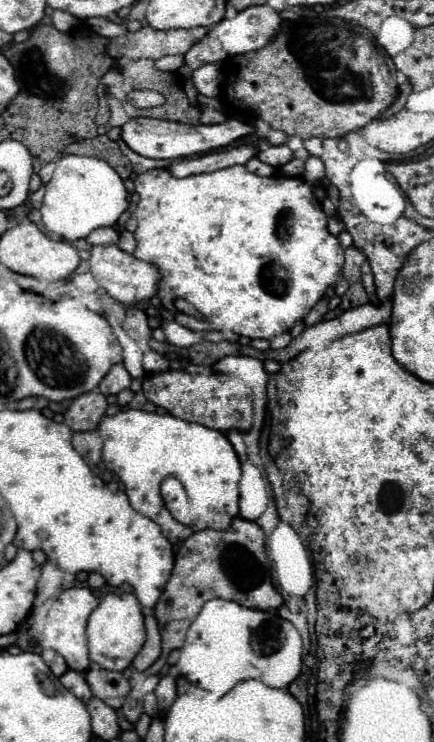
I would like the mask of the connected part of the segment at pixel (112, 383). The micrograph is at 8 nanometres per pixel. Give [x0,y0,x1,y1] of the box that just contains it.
[98,362,132,394]

